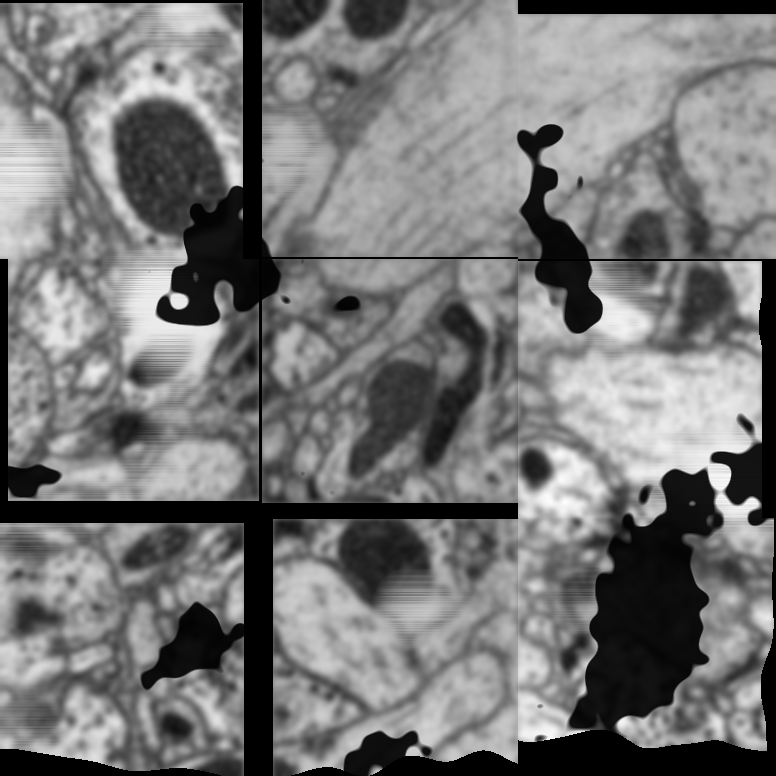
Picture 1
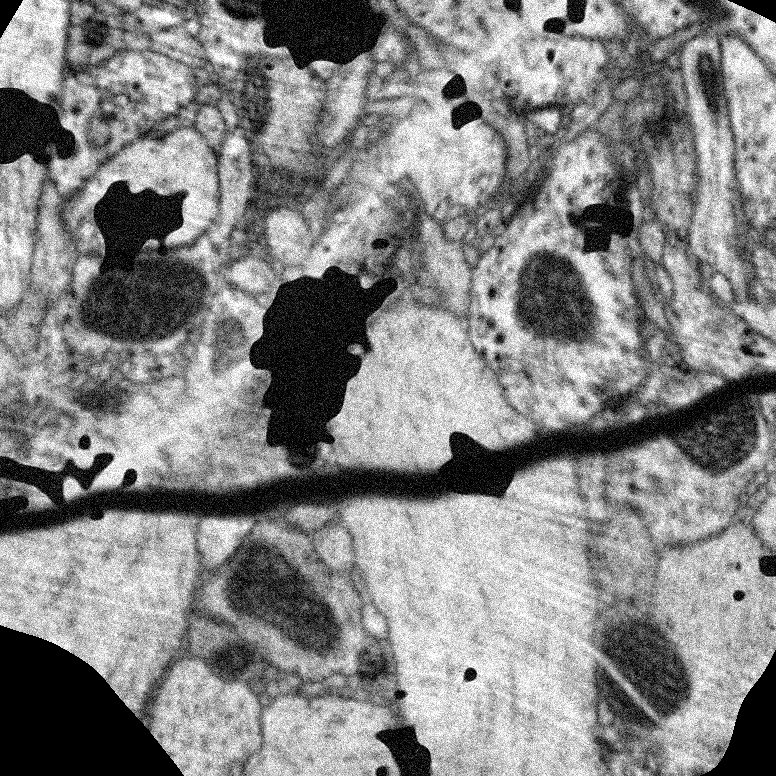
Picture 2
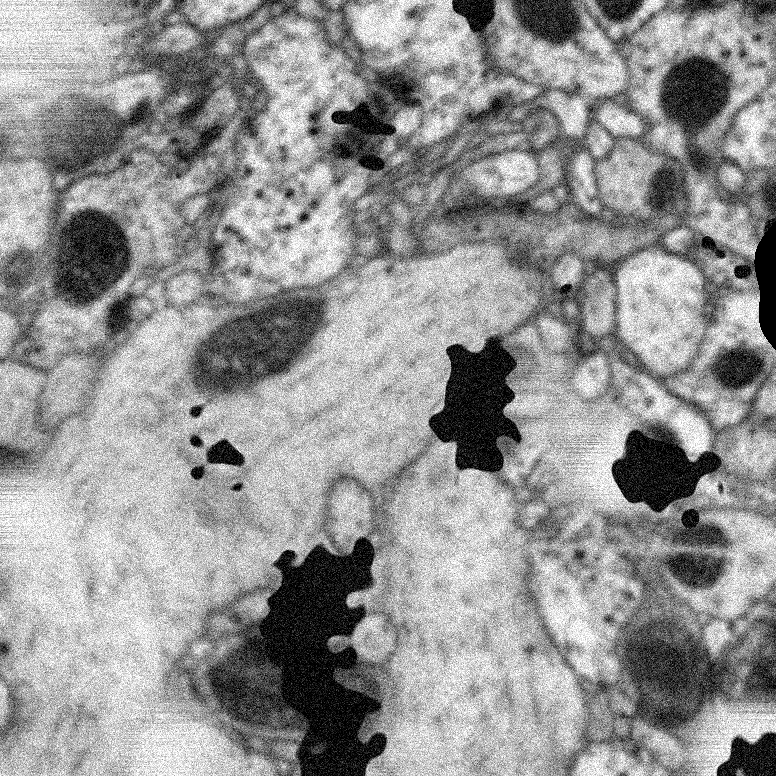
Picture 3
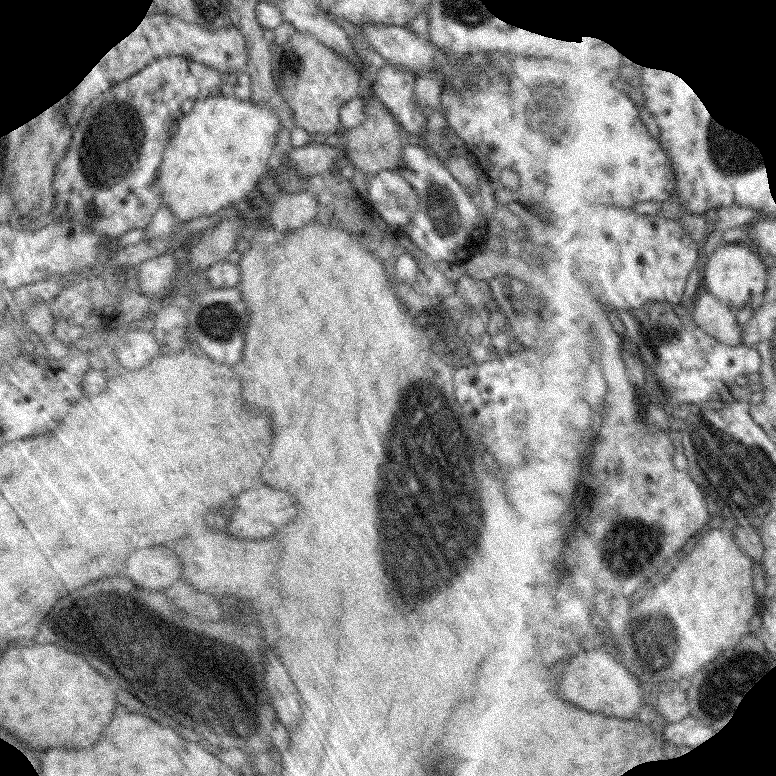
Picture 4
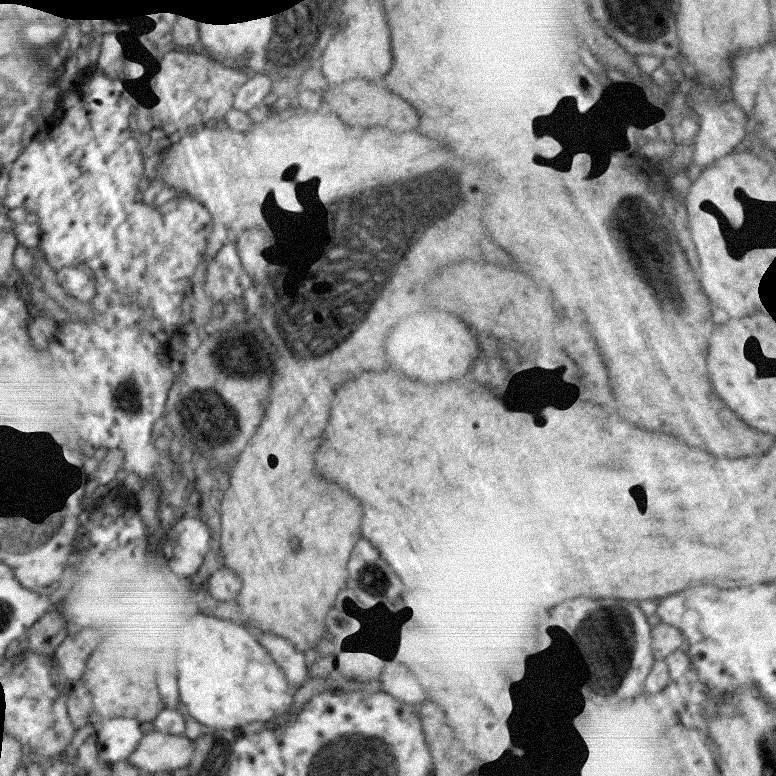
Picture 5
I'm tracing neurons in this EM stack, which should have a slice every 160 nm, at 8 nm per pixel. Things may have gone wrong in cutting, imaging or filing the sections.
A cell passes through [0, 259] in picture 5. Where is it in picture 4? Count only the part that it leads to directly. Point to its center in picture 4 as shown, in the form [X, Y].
[716, 321]

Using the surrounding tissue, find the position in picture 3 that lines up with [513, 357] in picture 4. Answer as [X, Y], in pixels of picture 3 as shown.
[310, 215]

